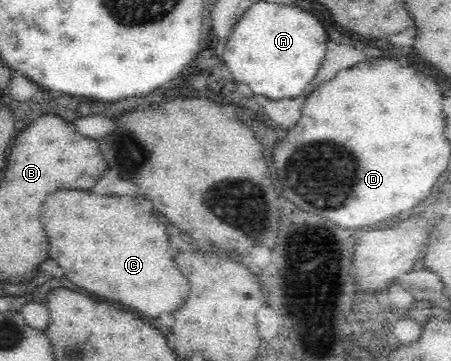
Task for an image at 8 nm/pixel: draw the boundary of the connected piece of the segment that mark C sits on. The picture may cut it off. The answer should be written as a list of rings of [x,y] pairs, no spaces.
[[[71,188],[57,190],[41,204],[41,224],[51,246],[49,258],[55,260],[75,284],[93,294],[119,300],[121,304],[127,304],[151,318],[161,312],[171,312],[177,304],[181,304],[181,300],[185,300],[185,292],[189,292],[189,288],[185,276],[181,276],[177,264],[171,260],[166,222],[159,215],[155,218],[149,212],[151,209],[147,204],[131,196],[99,196],[91,190]]]

